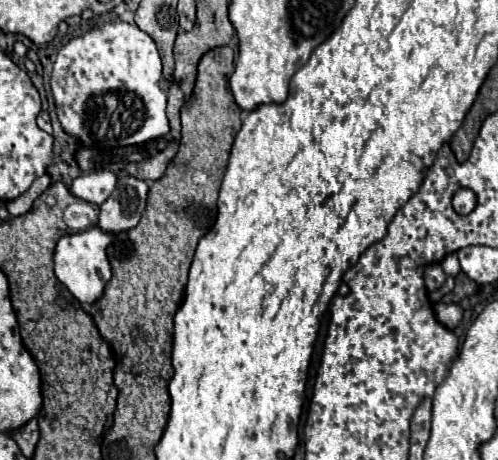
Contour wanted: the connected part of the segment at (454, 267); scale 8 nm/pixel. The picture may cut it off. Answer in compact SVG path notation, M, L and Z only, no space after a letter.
M452 253L450 257L444 257L440 265L442 265L442 269L446 271L446 275L456 277L456 275L460 273L460 265L458 265L458 257L456 257L456 253Z

